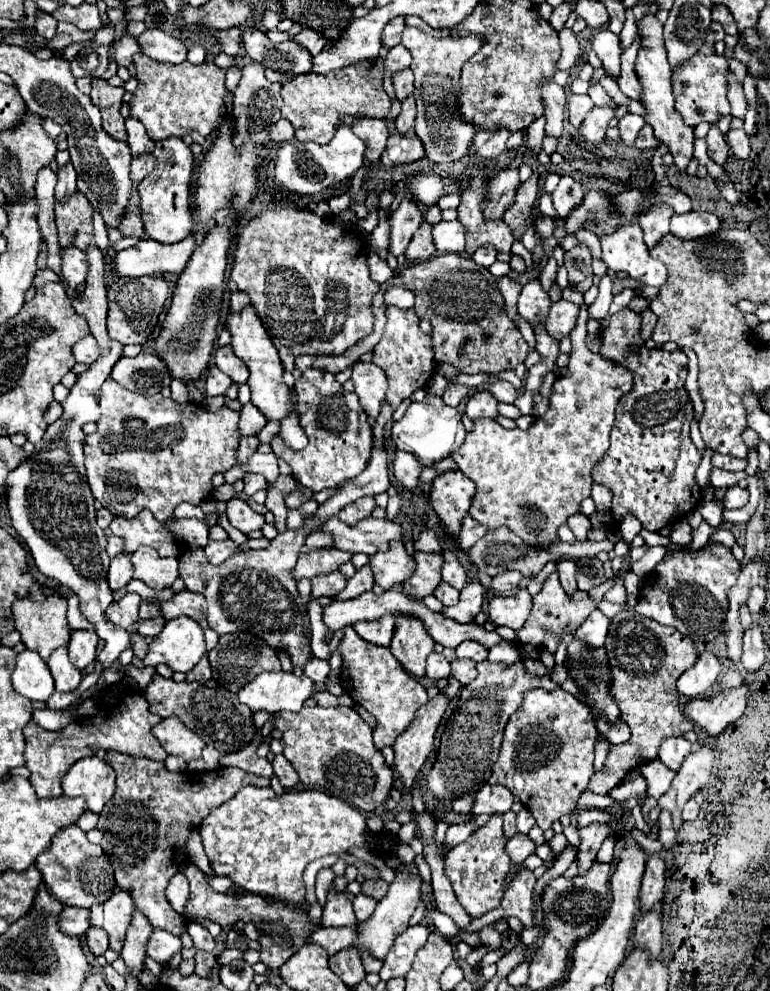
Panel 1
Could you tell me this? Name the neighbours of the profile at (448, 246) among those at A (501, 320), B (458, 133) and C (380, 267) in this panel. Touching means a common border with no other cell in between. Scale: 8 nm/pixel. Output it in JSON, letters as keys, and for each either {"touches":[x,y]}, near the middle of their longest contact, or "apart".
{"A":{"touches":[450,252]},"B":"apart","C":"apart"}

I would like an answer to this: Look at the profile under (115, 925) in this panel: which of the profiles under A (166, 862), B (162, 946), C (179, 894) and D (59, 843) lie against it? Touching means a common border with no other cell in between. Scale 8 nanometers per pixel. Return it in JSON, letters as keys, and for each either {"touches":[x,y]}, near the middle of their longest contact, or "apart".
{"A":{"touches":[129,894]},"B":"apart","C":"apart","D":{"touches":[110,896]}}

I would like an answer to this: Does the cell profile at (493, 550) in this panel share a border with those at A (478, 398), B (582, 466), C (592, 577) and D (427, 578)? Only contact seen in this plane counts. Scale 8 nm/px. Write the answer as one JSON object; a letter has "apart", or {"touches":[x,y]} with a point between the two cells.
{"A":"apart","B":{"touches":[522,539]},"C":{"touches":[585,557]},"D":"apart"}

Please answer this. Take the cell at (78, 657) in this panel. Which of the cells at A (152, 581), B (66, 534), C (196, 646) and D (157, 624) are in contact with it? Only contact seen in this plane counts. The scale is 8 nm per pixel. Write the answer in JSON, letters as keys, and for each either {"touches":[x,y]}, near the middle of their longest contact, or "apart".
{"A":"apart","B":{"touches":[95,632]},"C":"apart","D":"apart"}

